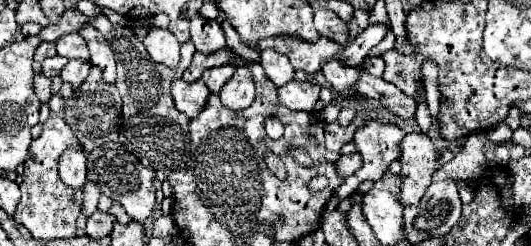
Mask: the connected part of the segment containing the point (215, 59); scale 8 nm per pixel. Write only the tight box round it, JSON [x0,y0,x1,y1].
[183,51,229,83]

